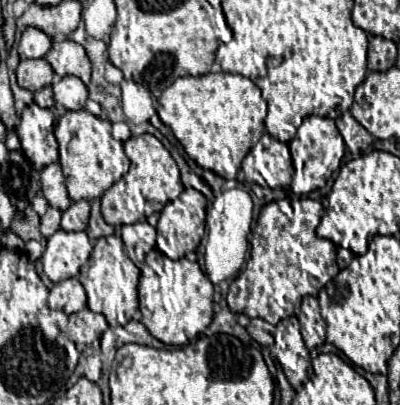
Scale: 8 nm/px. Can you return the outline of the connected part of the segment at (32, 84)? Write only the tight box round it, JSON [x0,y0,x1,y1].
[17,59,55,91]

